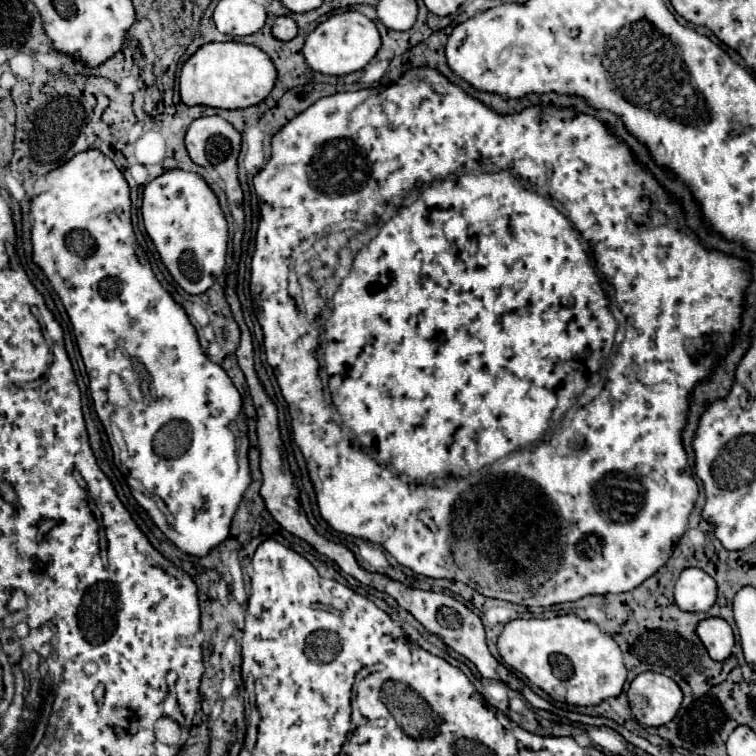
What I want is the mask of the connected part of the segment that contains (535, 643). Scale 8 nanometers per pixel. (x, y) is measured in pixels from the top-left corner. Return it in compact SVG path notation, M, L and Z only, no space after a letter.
M573 614L549 620L513 620L505 624L497 648L507 666L527 676L529 682L543 688L553 700L573 706L595 706L619 696L627 680L617 642L609 634L603 634L595 622L581 620Z

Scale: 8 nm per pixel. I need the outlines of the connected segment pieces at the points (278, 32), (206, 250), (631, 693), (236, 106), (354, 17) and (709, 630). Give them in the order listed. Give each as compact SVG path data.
M279 16L273 22L273 36L279 40L293 40L297 36L297 24L291 16Z
M167 170L145 186L141 206L145 230L175 282L189 294L203 294L225 268L229 228L211 186L195 172Z
M643 672L627 690L629 706L643 726L663 726L681 708L681 688L663 674Z
M211 42L201 46L181 68L181 100L189 106L203 104L211 108L241 110L263 102L277 80L273 60L257 46L241 42Z
M349 10L345 14L329 16L325 22L321 22L309 34L309 38L303 46L303 56L315 72L343 76L343 74L365 68L375 58L379 46L381 46L381 36L379 36L377 26L367 16L363 16L355 10Z
M705 618L697 626L697 634L713 660L725 660L731 654L735 636L723 618Z

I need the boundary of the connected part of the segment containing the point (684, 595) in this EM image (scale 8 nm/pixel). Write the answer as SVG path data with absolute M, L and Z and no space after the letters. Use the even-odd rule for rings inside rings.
M699 568L681 572L675 584L675 602L687 612L705 612L717 600L717 582Z

